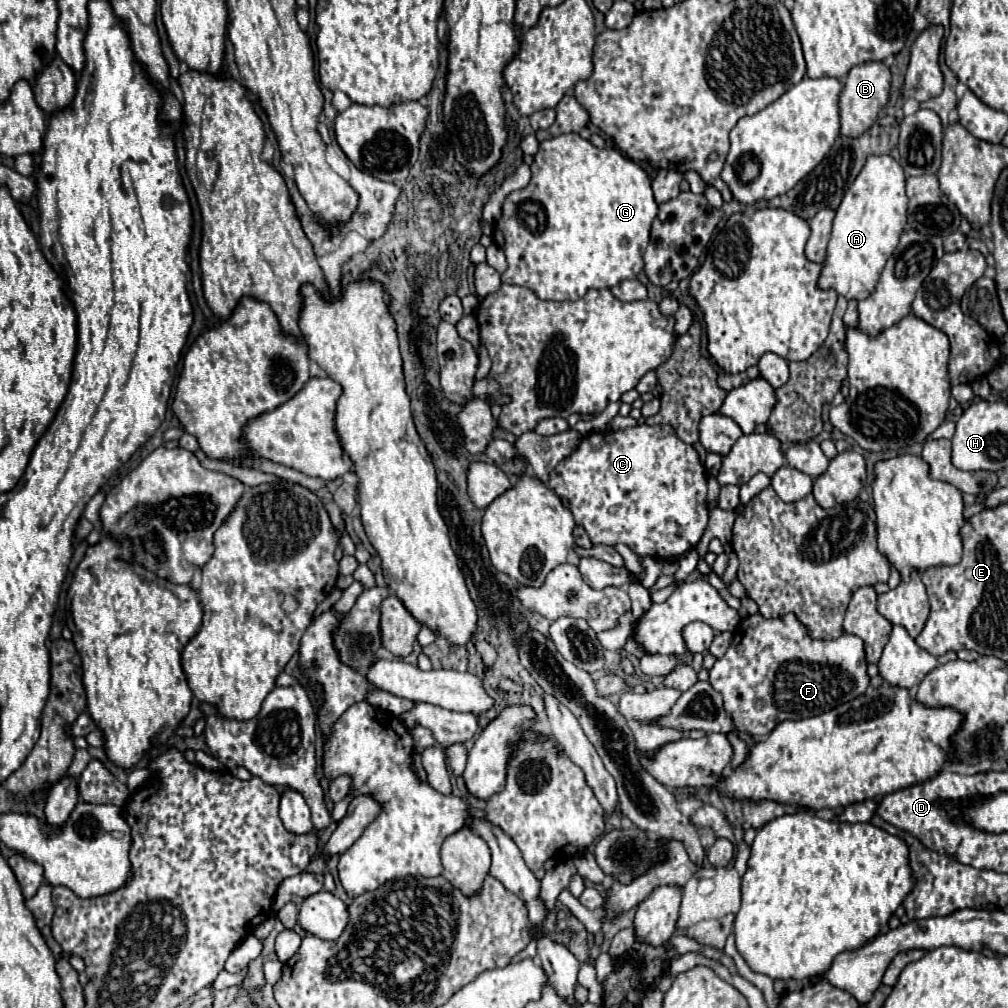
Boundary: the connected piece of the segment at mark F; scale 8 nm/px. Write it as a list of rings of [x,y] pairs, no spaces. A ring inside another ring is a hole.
[[[755,613],[745,617],[733,631],[733,641],[727,653],[717,659],[709,671],[709,683],[723,695],[725,709],[733,721],[737,721],[739,729],[745,729],[753,737],[767,737],[783,721],[815,717],[829,711],[829,707],[863,695],[869,685],[865,645],[851,633],[843,633],[839,639],[831,641],[813,639],[809,629],[797,619],[795,613],[787,613],[775,619],[765,619],[761,613]]]

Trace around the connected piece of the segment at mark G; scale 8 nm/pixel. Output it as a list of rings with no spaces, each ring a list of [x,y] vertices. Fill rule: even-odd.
[[[569,133],[569,135],[559,135],[547,141],[541,141],[539,151],[535,155],[535,161],[531,165],[533,171],[533,179],[531,183],[521,189],[521,191],[513,191],[507,195],[505,203],[503,203],[503,215],[501,219],[493,225],[493,243],[497,247],[503,249],[503,253],[507,255],[507,263],[509,269],[501,275],[503,283],[509,285],[521,285],[521,287],[529,287],[539,299],[545,301],[577,301],[581,299],[589,289],[605,289],[605,287],[615,287],[619,281],[623,279],[633,279],[643,271],[643,253],[649,245],[649,231],[651,231],[651,223],[659,213],[659,207],[653,199],[653,191],[651,191],[651,179],[649,175],[629,157],[625,157],[623,153],[619,153],[617,149],[597,149],[593,147],[589,141],[581,139],[577,133]]]

